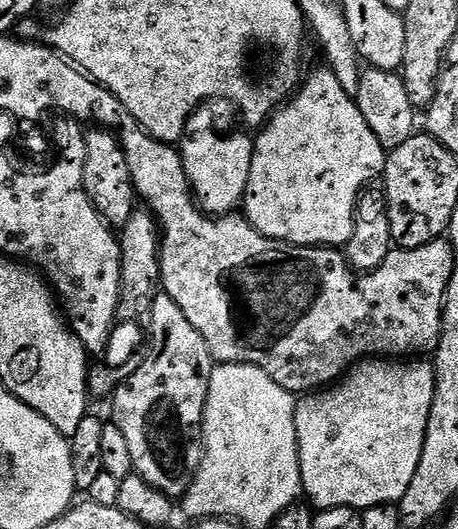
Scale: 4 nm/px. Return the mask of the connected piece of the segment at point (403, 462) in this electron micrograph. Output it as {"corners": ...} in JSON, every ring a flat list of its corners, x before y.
{"corners":[[368,358,356,365,342,380,318,391,302,395,295,404,295,427,297,428,297,444,299,445,299,467,303,481,305,498,319,510,333,508,349,508,360,512,377,505,397,504,405,496,409,484,413,484,413,476,417,472,417,464,421,464,421,452,425,444,425,432,429,424,429,412,435,403,435,368,427,360,392,360,390,358]]}

